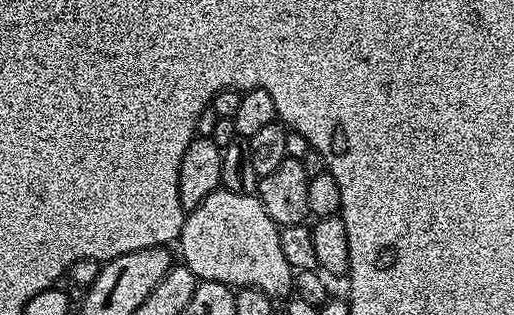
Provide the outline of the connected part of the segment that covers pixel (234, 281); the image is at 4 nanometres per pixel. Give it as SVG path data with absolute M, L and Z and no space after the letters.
M227 187L215 189L208 195L197 209L191 210L184 218L184 226L178 238L183 264L200 281L213 281L223 285L231 285L237 289L261 289L273 299L287 298L294 289L294 271L282 253L280 242L281 226L266 215L266 207L262 207L259 196L248 191L237 191Z

